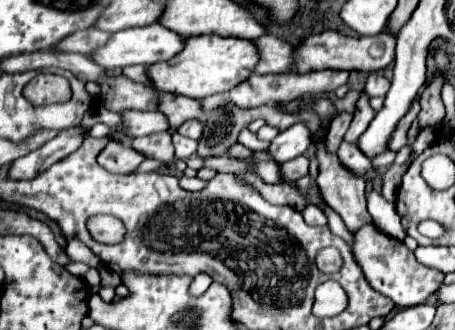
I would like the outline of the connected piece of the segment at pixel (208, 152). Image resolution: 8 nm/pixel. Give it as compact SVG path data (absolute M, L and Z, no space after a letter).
M226 105L222 109L216 109L208 115L208 125L204 127L204 135L198 143L198 155L202 159L214 157L214 155L226 155L226 149L236 143L238 133L248 127L250 121L256 117L266 119L266 123L274 123L274 127L288 129L296 123L308 123L312 113L298 113L298 115L286 115L276 111L274 107L262 105L252 109L240 109L236 105Z

